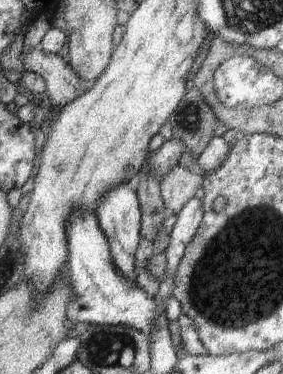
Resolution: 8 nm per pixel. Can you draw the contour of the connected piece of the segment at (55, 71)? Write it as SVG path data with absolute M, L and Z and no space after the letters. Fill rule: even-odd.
M36 48L24 50L20 56L26 71L41 75L53 109L62 109L90 89L91 83L85 82L74 73L69 64L63 62L58 54L40 51Z

